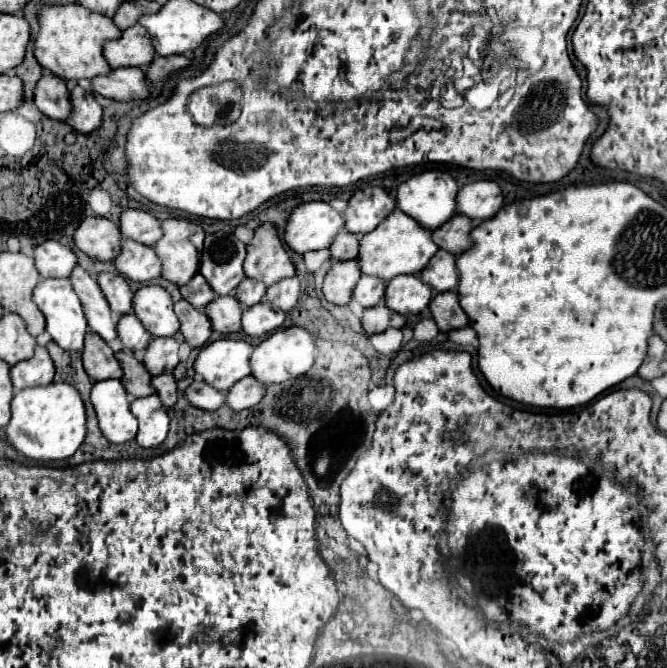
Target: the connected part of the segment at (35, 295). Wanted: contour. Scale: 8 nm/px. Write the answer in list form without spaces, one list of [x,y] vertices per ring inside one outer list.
[[[50,278],[50,280],[42,280],[36,284],[34,292],[32,292],[32,300],[34,304],[40,308],[40,312],[46,318],[46,332],[50,332],[52,340],[64,348],[64,350],[76,350],[82,352],[84,346],[84,334],[88,332],[88,322],[82,310],[82,304],[76,296],[76,292],[72,290],[72,284],[68,278]]]

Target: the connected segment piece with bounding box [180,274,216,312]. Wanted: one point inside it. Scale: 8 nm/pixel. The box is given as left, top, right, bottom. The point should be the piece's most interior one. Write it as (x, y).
(197, 292)

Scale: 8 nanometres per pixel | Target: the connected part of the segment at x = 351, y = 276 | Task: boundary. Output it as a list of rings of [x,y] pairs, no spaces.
[[[356,260],[334,262],[324,276],[322,284],[324,298],[338,306],[348,304],[352,298],[352,288],[356,286],[358,278],[360,278],[360,266],[356,264]]]

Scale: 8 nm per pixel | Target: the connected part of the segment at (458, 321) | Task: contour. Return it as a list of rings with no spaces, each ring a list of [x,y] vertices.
[[[454,292],[434,294],[432,304],[428,304],[428,308],[430,308],[430,314],[442,332],[450,332],[450,330],[468,326],[468,316],[460,308],[458,296]]]

